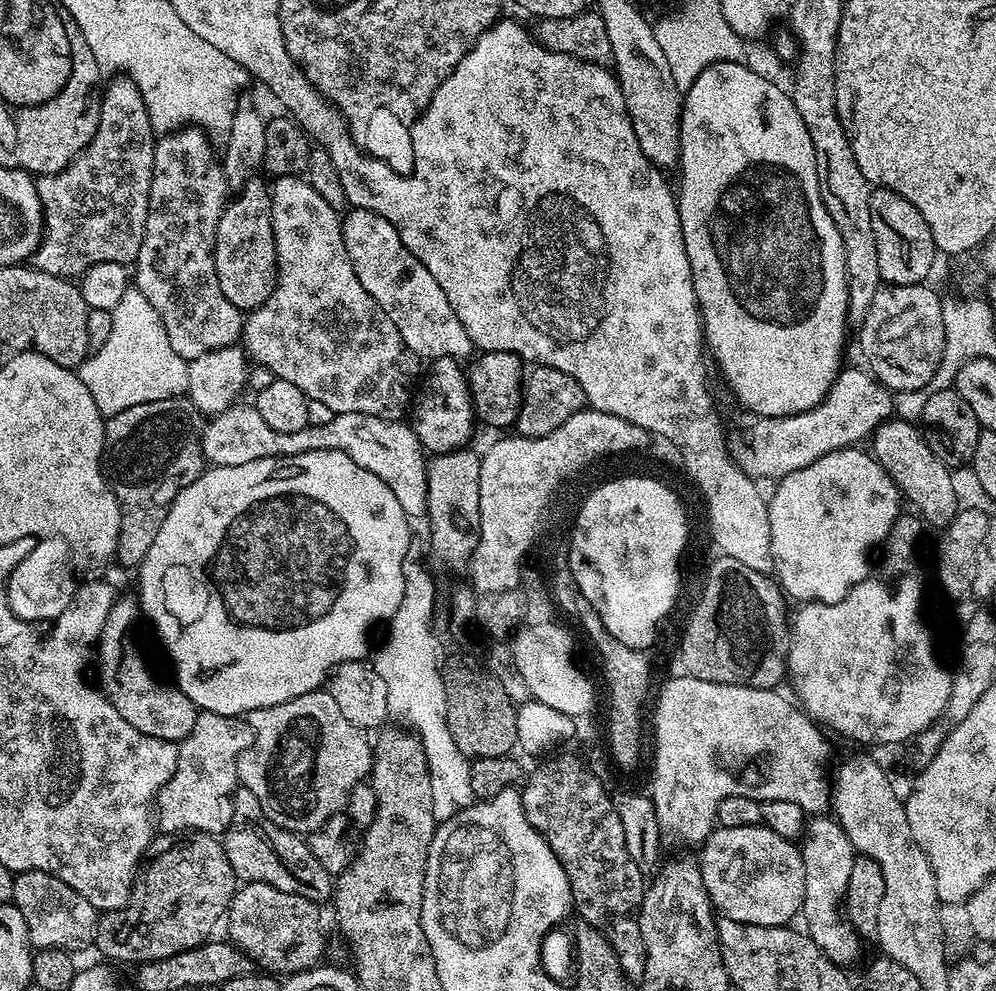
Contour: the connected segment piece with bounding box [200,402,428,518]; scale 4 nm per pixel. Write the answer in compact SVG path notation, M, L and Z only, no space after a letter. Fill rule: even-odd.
M237 402L203 425L200 444L205 461L217 468L243 466L245 462L258 462L258 458L306 454L310 450L338 450L354 458L362 470L378 474L378 478L382 478L382 482L394 490L398 506L402 506L409 518L423 517L427 510L426 453L408 422L387 420L370 414L338 412L332 415L330 422L309 423L302 430L294 430L294 434L281 434L263 421L262 414L258 414L251 403Z

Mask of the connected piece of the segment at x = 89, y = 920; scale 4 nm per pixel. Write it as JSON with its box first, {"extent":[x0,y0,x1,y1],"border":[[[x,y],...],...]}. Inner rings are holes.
{"extent":[12,870,98,953],"border":[[[30,870],[29,872],[15,873],[14,894],[12,903],[18,910],[22,910],[22,918],[28,923],[28,943],[33,949],[38,948],[63,948],[65,952],[79,953],[79,948],[84,948],[96,939],[98,909],[90,906],[90,902],[78,890],[66,886],[62,878],[58,878],[54,872],[42,870]]]}

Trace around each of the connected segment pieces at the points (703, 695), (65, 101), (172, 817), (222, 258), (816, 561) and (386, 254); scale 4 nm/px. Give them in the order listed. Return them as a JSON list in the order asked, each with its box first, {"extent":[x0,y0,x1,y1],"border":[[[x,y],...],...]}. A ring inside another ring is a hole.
[{"extent":[650,674,832,845],"border":[[[679,674],[673,680],[664,684],[660,697],[656,700],[656,761],[652,764],[652,789],[650,795],[654,802],[654,810],[658,818],[660,835],[665,841],[674,840],[678,844],[703,845],[704,840],[712,833],[717,823],[716,811],[718,806],[727,796],[753,796],[761,802],[777,800],[778,802],[795,802],[802,806],[805,814],[824,814],[829,811],[832,803],[832,784],[830,772],[824,767],[832,756],[832,748],[828,745],[826,737],[820,733],[821,727],[813,720],[803,708],[797,706],[791,699],[780,693],[776,688],[751,688],[750,686],[738,686],[737,684],[719,684],[718,682],[706,682],[702,678],[694,678],[687,674]]]},{"extent":[12,21,102,177],"border":[[[70,21],[70,42],[78,70],[74,76],[76,80],[68,80],[58,102],[34,112],[12,112],[12,168],[22,168],[37,177],[53,176],[62,171],[91,142],[98,130],[100,101],[96,83],[102,77],[102,69],[97,66],[94,54],[90,54],[90,46],[86,46],[86,38],[82,38],[74,21]]]},{"extent":[154,712,256,833],"border":[[[200,712],[196,717],[194,730],[185,740],[179,741],[176,753],[176,771],[159,789],[154,800],[154,808],[160,811],[158,828],[164,832],[184,832],[187,828],[197,833],[211,833],[223,822],[224,816],[220,812],[228,812],[233,792],[238,787],[236,774],[236,758],[254,742],[256,732],[251,723],[242,722],[238,716],[223,716],[213,712]]]},{"extent":[212,178,276,310],"border":[[[258,178],[246,180],[225,203],[218,218],[212,253],[218,286],[222,286],[222,294],[226,294],[236,308],[251,310],[270,298],[276,285],[276,239],[272,225],[272,193],[267,183],[263,184]]]},{"extent":[768,447,902,604],"border":[[[863,447],[840,448],[836,452],[794,470],[783,476],[770,492],[768,513],[770,514],[770,542],[774,576],[781,589],[796,602],[833,604],[842,602],[856,584],[869,579],[868,555],[876,544],[883,545],[902,509],[902,495],[891,476],[875,459],[871,451]]]},{"extent":[340,208,474,362],"border":[[[352,208],[345,211],[340,225],[346,254],[350,254],[350,262],[354,266],[354,274],[358,274],[358,282],[366,286],[366,294],[386,310],[386,318],[398,326],[398,334],[402,334],[402,342],[421,361],[431,362],[438,358],[471,357],[474,345],[470,334],[466,334],[466,326],[458,322],[458,314],[450,310],[450,302],[446,302],[446,294],[442,294],[442,286],[410,250],[398,238],[398,230],[386,222],[378,214],[370,210]]]}]

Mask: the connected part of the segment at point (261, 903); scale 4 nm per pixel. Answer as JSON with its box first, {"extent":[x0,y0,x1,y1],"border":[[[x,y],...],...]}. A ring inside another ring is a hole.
{"extent":[226,886,324,974],"border":[[[248,886],[243,890],[236,892],[226,916],[226,923],[228,922],[228,932],[232,935],[229,936],[231,943],[235,944],[241,952],[245,952],[249,960],[272,974],[304,972],[321,963],[320,955],[324,952],[324,932],[320,929],[320,912],[316,909],[319,908],[317,901],[307,900],[289,891],[280,893],[275,888],[265,886]]]}

